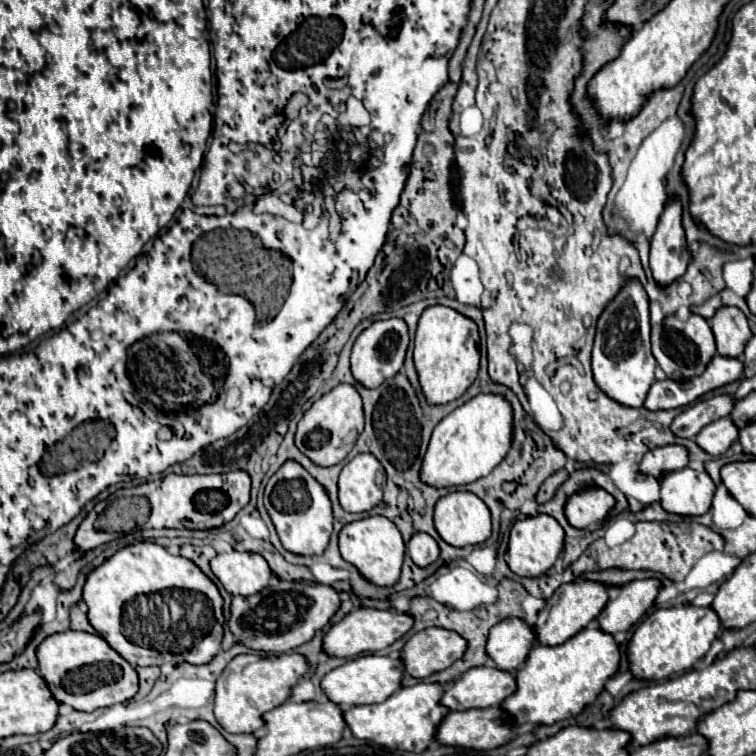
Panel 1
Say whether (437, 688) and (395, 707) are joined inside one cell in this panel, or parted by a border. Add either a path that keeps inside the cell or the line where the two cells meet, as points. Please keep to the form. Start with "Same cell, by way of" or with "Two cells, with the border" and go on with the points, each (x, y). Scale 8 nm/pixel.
Same cell, by way of (414, 693)

